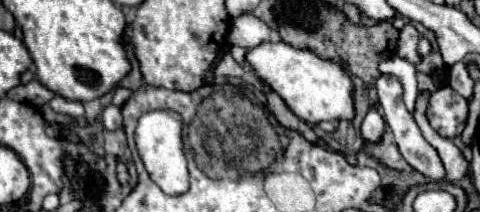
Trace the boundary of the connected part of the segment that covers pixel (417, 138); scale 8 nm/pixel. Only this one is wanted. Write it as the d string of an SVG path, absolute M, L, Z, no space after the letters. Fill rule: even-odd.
M382 75L378 81L376 81L376 89L378 89L378 101L382 105L382 111L384 111L384 121L390 125L394 137L396 137L396 143L398 143L398 149L402 153L402 157L408 161L408 165L412 169L416 169L418 173L422 173L426 179L432 179L432 181L442 181L446 177L446 171L444 171L444 165L436 153L436 149L432 149L432 145L428 145L428 141L424 139L424 135L420 133L414 117L406 111L404 107L404 101L402 101L402 85L396 77L392 75Z

